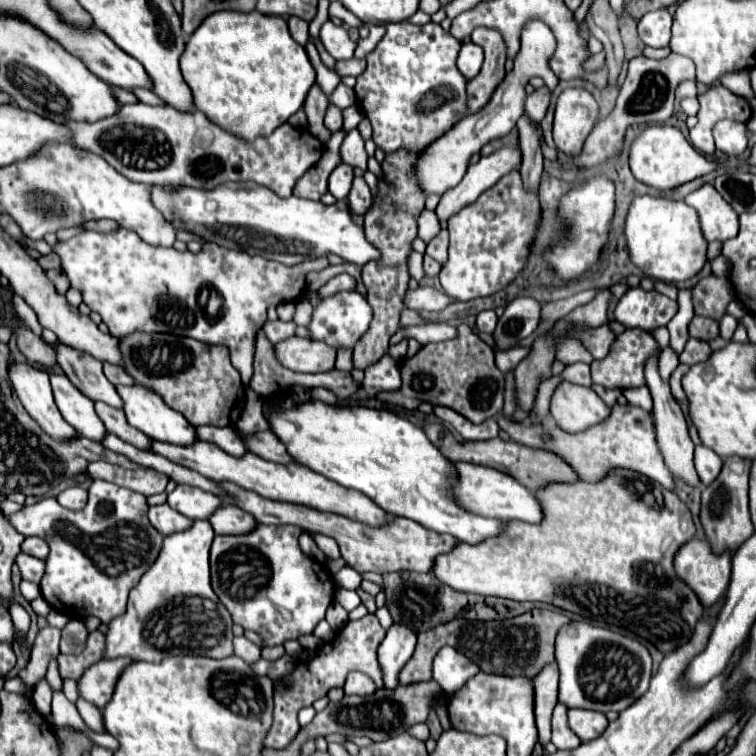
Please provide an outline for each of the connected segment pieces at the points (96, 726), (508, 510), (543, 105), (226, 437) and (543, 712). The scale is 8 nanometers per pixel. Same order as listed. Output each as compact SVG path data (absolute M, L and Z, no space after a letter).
M85 699L77 701L77 709L83 717L85 723L89 723L89 727L93 727L93 731L105 731L103 729L103 719L101 719L101 711L95 705L89 705Z
M455 463L455 465L459 473L459 483L455 485L453 495L457 495L457 501L467 511L473 511L483 517L497 517L503 521L517 519L527 523L539 523L543 519L543 511L537 497L511 475L485 465L473 465L473 463Z
M541 87L533 93L529 93L525 99L525 115L531 121L541 121L545 117L547 107L549 107L549 97L551 97L551 93L547 87Z
M213 425L197 427L197 437L201 441L215 443L217 447L221 447L223 451L227 451L233 457L241 457L247 453L245 443L241 443L241 437L235 433L233 427L213 427Z
M551 663L541 669L541 673L533 679L535 689L535 721L539 729L539 743L545 745L551 737L551 713L557 705L557 681L559 681L559 669L557 663Z

